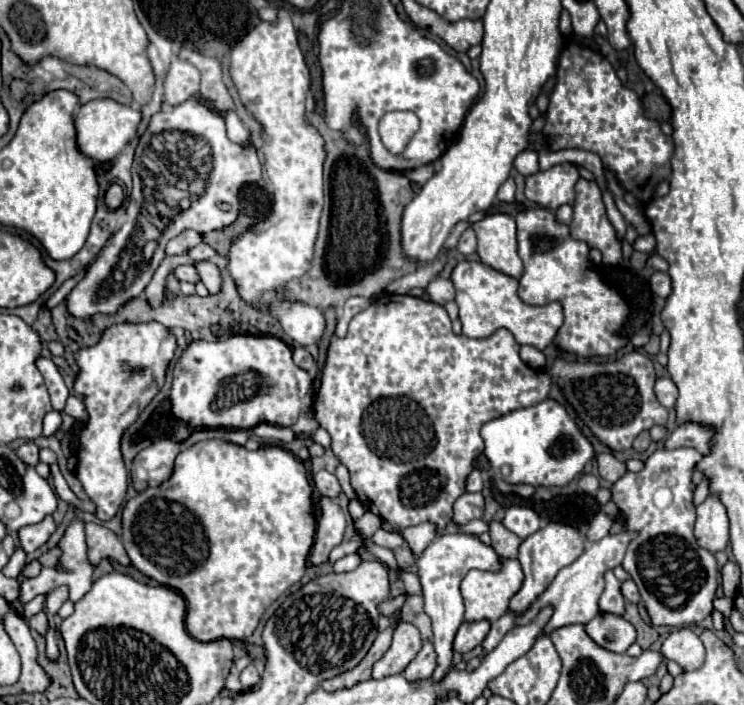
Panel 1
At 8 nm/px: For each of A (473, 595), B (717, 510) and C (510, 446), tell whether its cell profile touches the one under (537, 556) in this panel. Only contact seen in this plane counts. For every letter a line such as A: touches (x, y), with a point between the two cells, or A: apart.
A: touches (520, 584)
B: apart
C: apart

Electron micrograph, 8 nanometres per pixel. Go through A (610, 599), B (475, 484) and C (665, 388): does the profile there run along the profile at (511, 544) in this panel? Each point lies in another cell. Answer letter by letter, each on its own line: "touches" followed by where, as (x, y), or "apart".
A: apart
B: apart
C: apart

